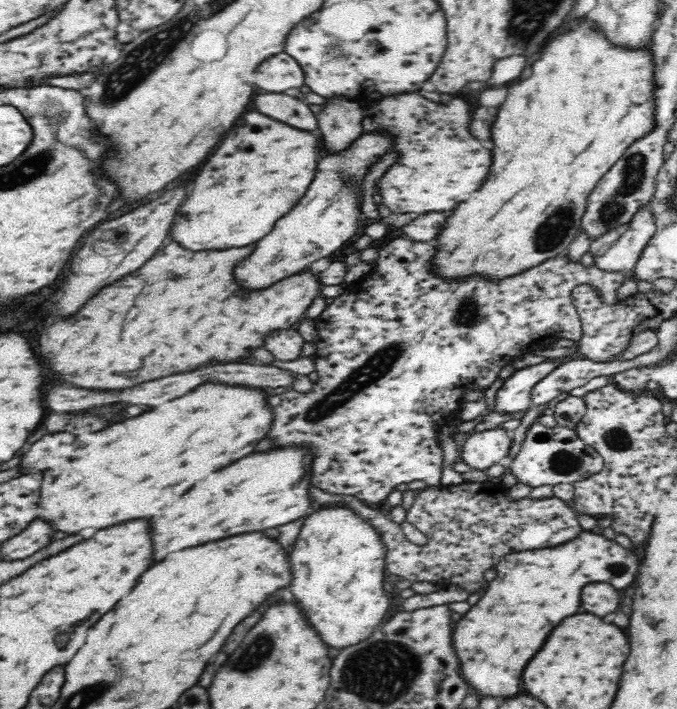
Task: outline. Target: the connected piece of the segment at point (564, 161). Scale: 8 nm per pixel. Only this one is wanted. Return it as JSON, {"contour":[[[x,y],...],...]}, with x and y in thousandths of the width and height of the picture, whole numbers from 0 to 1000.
{"contour":[[[871,24],[854,25],[851,39],[842,39],[836,45],[830,45],[824,54],[815,54],[815,56],[806,59],[795,85],[786,87],[786,107],[759,118],[750,127],[750,135],[736,155],[736,166],[730,172],[730,186],[727,186],[727,195],[730,195],[730,237],[724,243],[724,251],[718,254],[715,265],[709,265],[709,271],[703,271],[697,279],[691,279],[685,288],[679,288],[674,293],[674,299],[662,310],[659,322],[653,322],[653,327],[647,330],[647,337],[651,341],[648,347],[644,347],[647,355],[644,355],[644,364],[641,364],[645,384],[660,389],[660,392],[679,392],[682,386],[691,386],[691,384],[712,384],[715,389],[721,386],[721,392],[725,392],[725,395],[736,395],[736,392],[759,389],[771,381],[789,378],[808,364],[836,358],[842,343],[860,323],[860,307],[866,303],[870,278],[882,257],[901,241],[901,237],[907,236],[907,231],[919,224],[919,220],[936,200],[959,192],[959,188],[969,181],[969,124],[972,124],[972,120],[969,120],[969,86],[966,86],[966,72],[962,66],[960,58],[945,68],[910,63],[907,58],[898,55],[898,49]]]}

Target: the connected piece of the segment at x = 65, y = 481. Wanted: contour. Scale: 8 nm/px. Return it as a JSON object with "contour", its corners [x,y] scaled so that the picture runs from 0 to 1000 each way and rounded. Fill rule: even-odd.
{"contour":[[[310,536],[236,575],[225,575],[222,581],[174,595],[148,609],[112,615],[109,629],[95,632],[95,643],[80,649],[80,657],[62,663],[68,676],[59,697],[65,719],[56,719],[56,728],[80,736],[92,750],[115,750],[121,745],[148,748],[183,733],[227,728],[233,719],[257,711],[257,705],[278,694],[295,674],[304,674],[381,632],[381,623],[399,612],[406,590],[396,568],[399,559],[396,546]],[[248,694],[257,694],[254,705],[248,705]]]}

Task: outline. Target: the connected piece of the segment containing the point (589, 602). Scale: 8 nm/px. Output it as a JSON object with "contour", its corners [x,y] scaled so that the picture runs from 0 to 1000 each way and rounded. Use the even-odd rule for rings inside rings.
{"contour":[[[871,824],[860,832],[860,858],[880,869],[898,869],[901,863],[913,860],[916,835],[901,824]]]}

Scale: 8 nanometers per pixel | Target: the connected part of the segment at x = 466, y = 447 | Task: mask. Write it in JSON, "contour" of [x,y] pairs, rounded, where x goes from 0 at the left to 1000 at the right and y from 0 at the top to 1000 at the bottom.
{"contour":[[[719,602],[716,608],[700,611],[679,628],[679,649],[700,663],[716,664],[750,640],[755,622],[755,609]]]}

